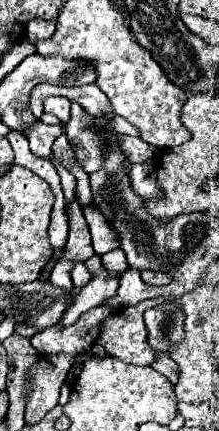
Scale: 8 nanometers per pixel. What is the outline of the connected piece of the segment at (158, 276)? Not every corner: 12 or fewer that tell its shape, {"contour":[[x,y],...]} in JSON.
{"contour":[[142,271],[149,285],[163,286],[172,281],[169,273]]}

